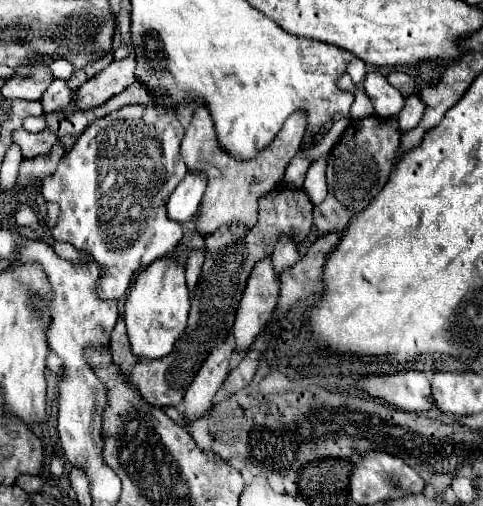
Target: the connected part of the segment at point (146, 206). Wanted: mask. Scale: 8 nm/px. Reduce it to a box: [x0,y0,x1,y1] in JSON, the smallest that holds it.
[41,104,187,300]

